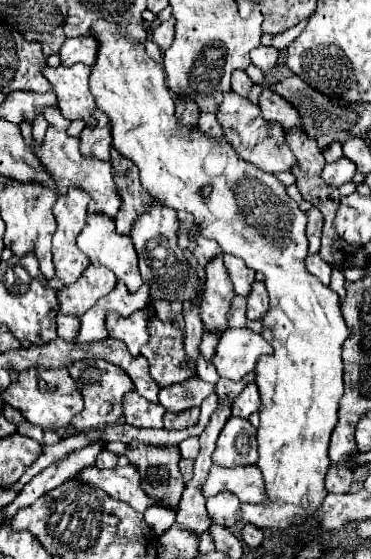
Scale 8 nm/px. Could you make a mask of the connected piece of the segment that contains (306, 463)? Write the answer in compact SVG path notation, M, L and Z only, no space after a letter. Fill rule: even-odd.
M106 19L94 21L90 27L98 43L96 63L90 77L90 93L96 99L100 111L112 121L112 145L140 169L140 179L144 187L158 199L162 205L174 211L188 211L194 215L196 223L202 225L202 235L218 241L224 253L236 255L246 261L254 271L264 273L266 289L270 295L270 311L262 319L264 331L262 337L274 347L274 355L258 359L256 367L256 385L260 389L262 407L260 407L260 427L258 427L258 467L266 481L266 491L270 501L262 505L240 505L240 523L254 523L262 529L278 527L284 529L292 523L302 523L308 515L318 509L318 503L326 497L324 477L330 469L328 443L330 435L338 423L340 397L344 393L342 383L342 343L348 337L348 327L340 313L338 295L318 283L314 275L306 269L308 257L308 239L306 239L306 213L298 203L286 193L286 187L272 175L256 165L244 161L236 151L226 143L226 139L210 139L200 129L178 129L174 117L174 95L166 87L162 63L146 55L144 43L136 39L126 39L120 33L118 23ZM202 185L212 185L208 199L198 195Z

